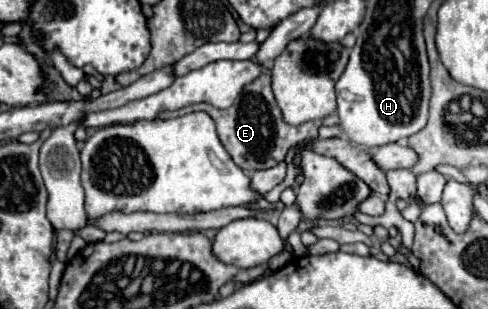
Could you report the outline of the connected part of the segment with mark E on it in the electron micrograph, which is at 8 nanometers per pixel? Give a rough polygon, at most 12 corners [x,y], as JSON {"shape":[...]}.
{"shape":[[270,72],[214,118],[244,172],[274,168],[290,146],[318,140],[314,122],[290,126]]}

